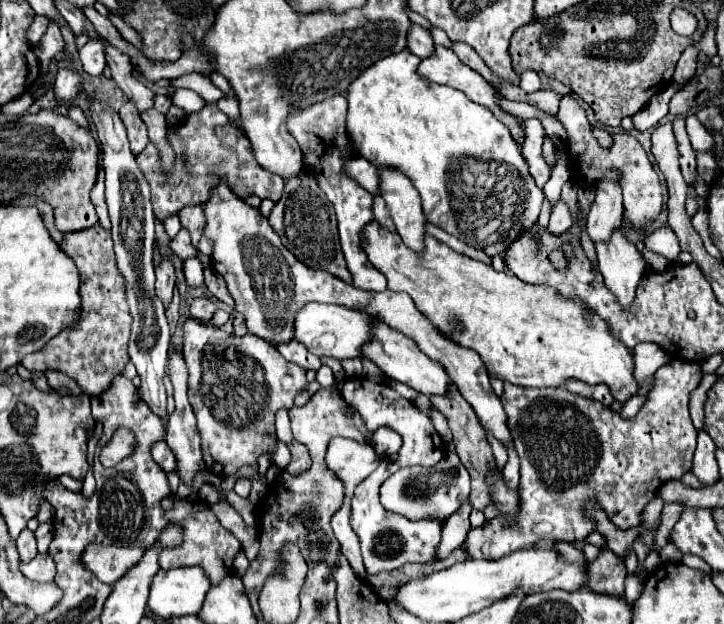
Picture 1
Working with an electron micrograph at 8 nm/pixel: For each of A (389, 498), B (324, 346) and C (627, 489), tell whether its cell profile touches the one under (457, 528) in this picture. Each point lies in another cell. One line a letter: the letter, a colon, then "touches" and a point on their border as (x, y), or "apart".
A: touches (455, 512)
B: apart
C: touches (466, 537)

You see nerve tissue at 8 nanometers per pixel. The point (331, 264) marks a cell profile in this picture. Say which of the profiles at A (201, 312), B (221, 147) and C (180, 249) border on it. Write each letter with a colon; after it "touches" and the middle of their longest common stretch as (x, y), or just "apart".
A: apart
B: touches (281, 192)
C: apart

